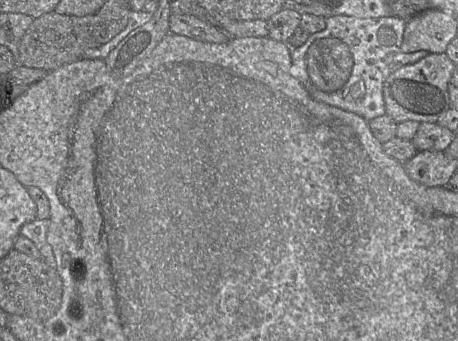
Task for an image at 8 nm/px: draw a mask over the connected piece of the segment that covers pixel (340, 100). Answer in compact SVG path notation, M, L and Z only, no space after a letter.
M392 16L327 17L322 31L310 34L301 46L290 48L290 73L301 82L314 100L355 113L370 121L385 114L383 87L386 79L402 66L413 64L428 54L425 50L412 53L400 51L406 21Z

